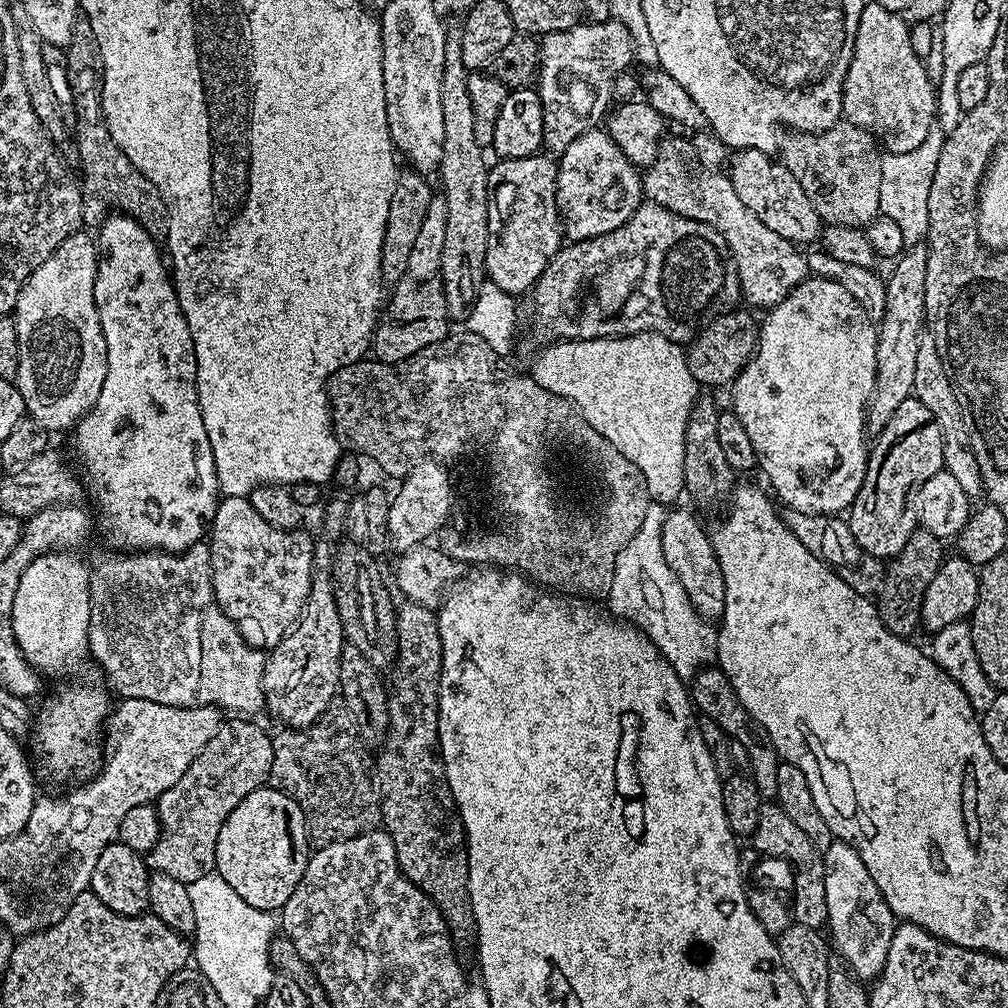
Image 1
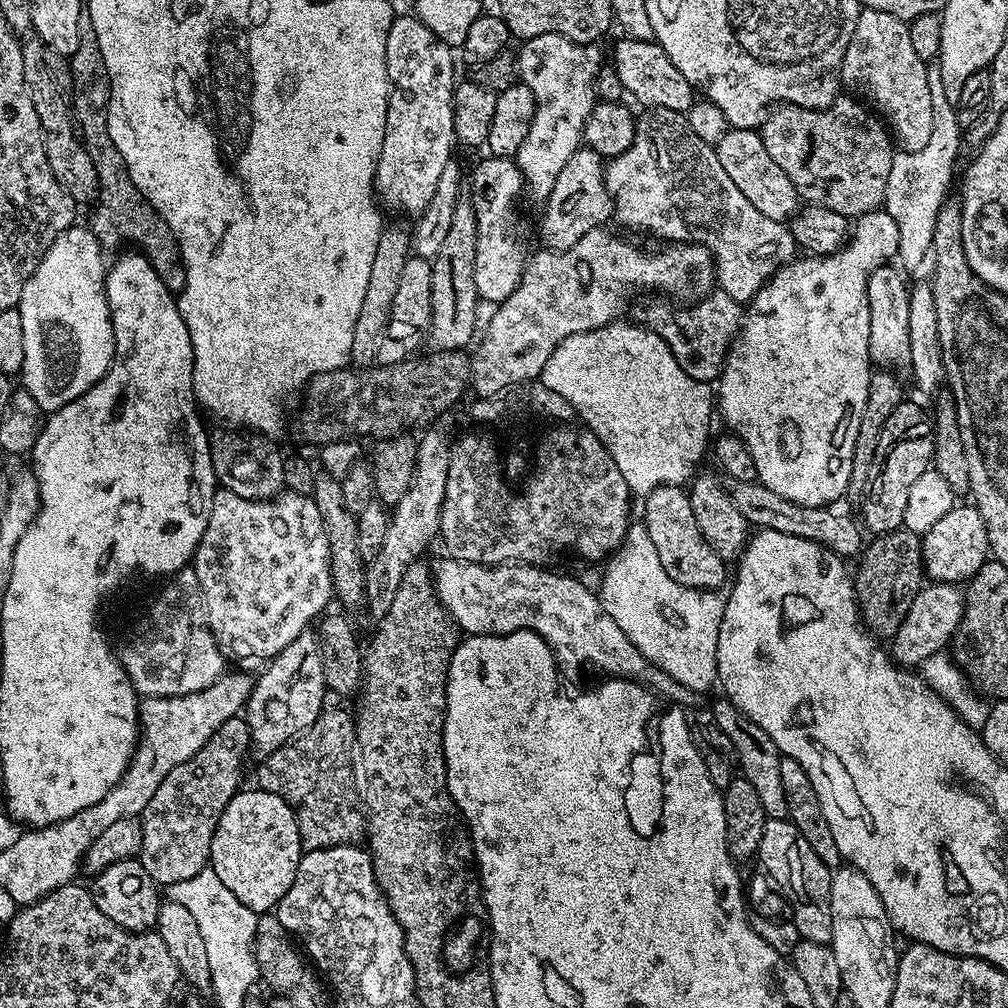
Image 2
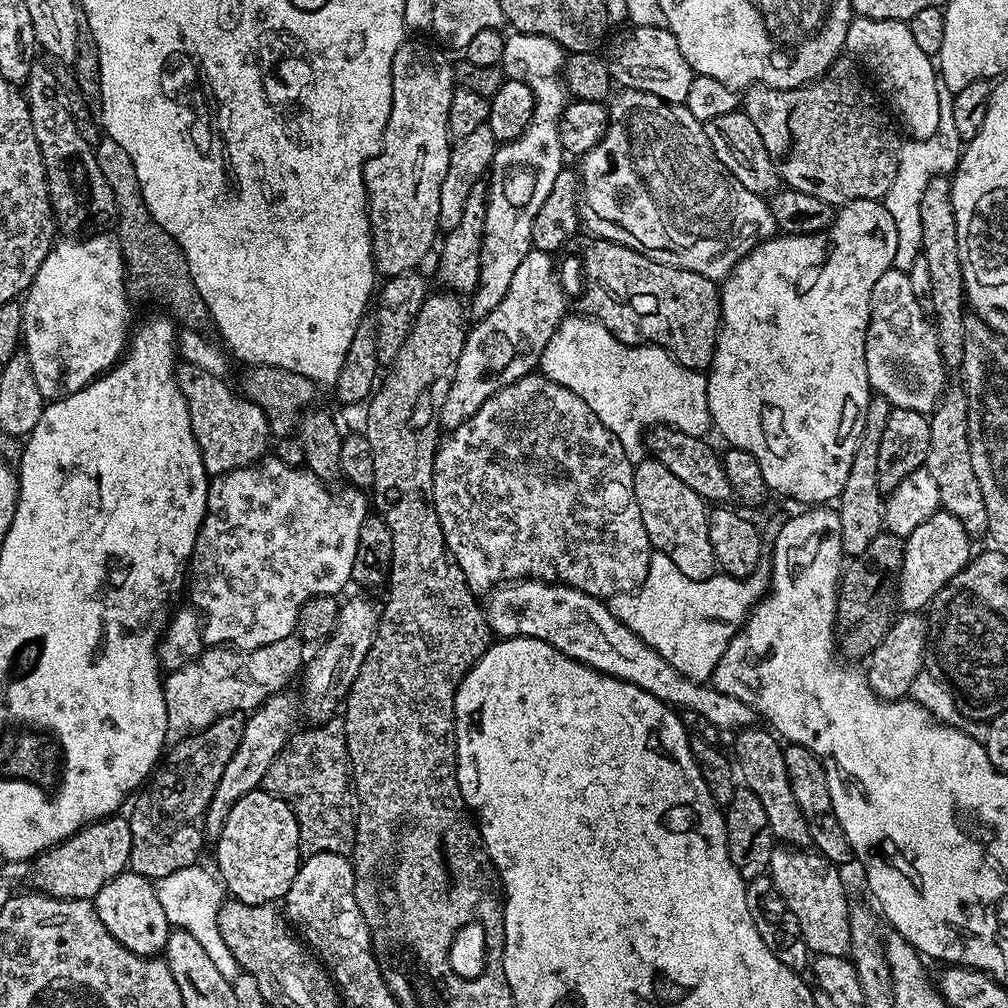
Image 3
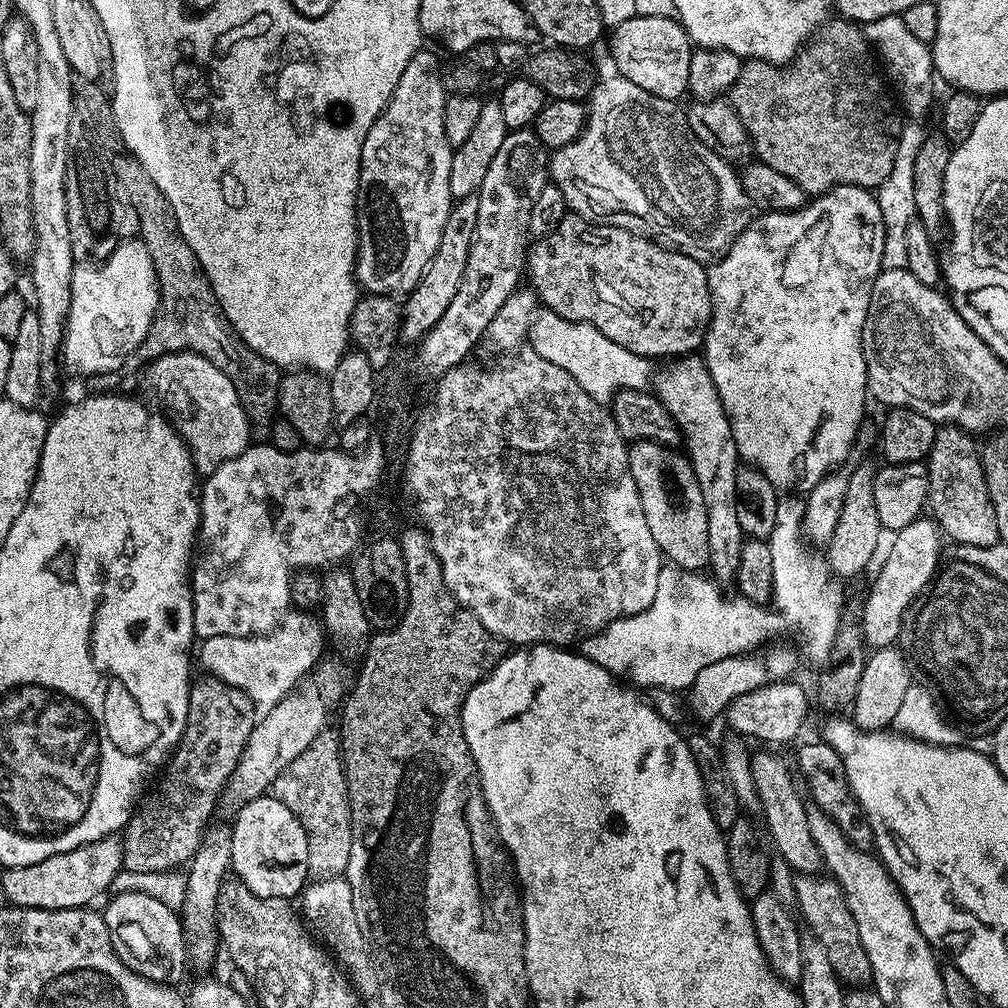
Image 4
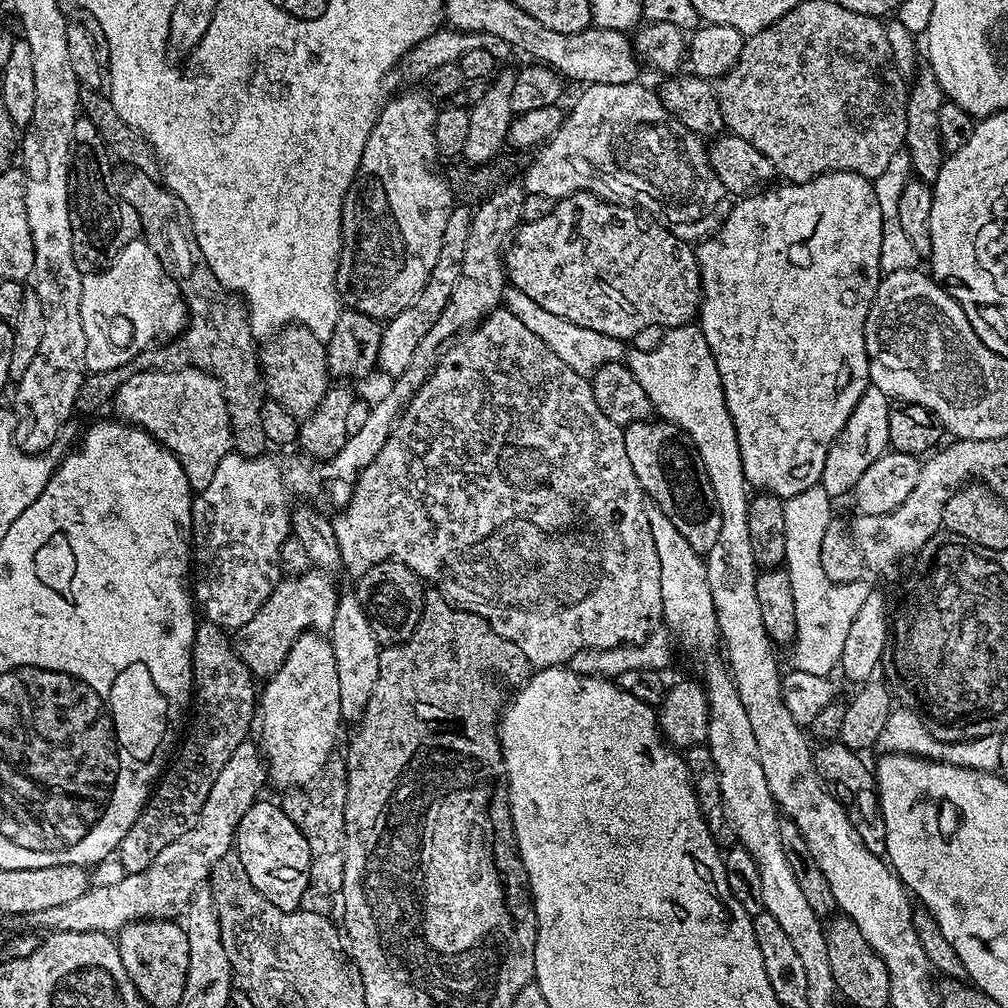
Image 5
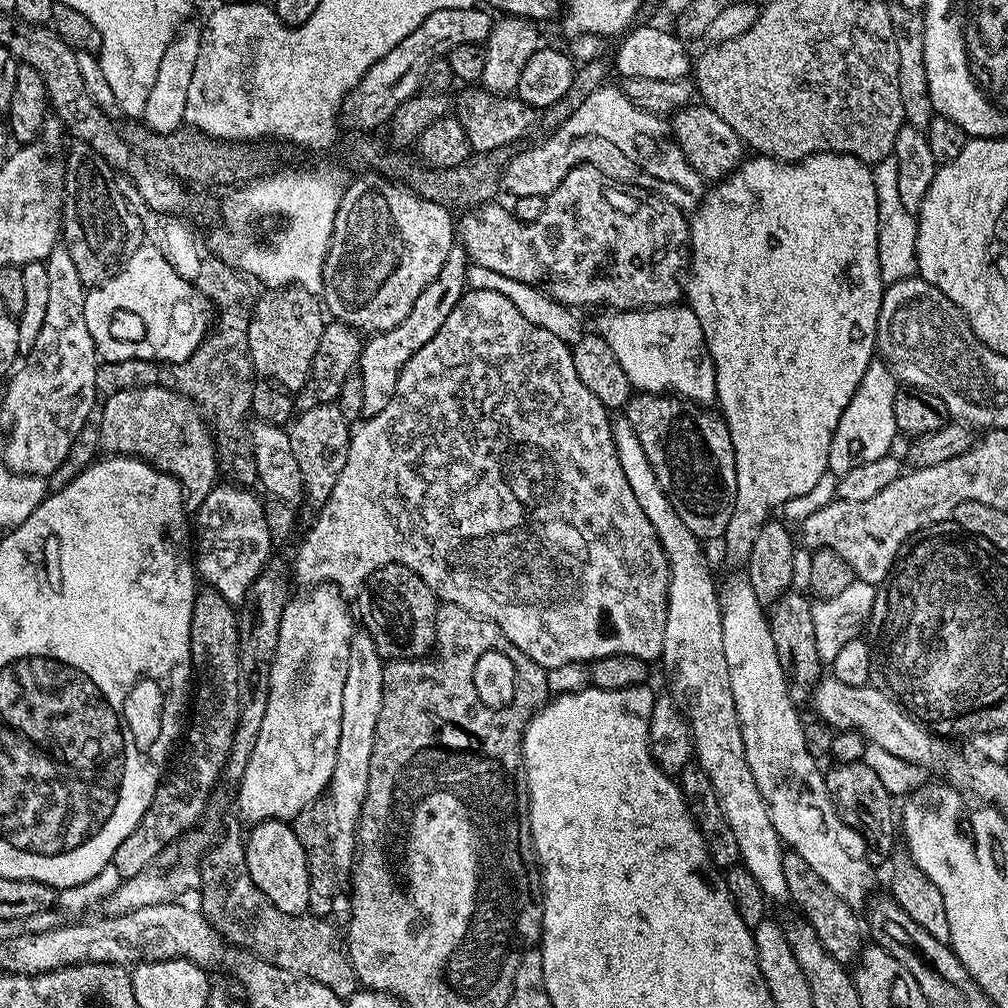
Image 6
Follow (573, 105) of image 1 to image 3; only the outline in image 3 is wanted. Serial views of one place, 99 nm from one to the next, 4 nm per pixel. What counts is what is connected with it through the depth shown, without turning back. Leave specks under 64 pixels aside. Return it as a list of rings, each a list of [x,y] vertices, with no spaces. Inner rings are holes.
[[[523,30],[517,31],[517,36],[508,36],[502,46],[502,58],[499,67],[505,77],[530,82],[538,94],[538,114],[534,118],[534,126],[526,130],[526,134],[513,136],[505,139],[498,150],[498,158],[494,158],[492,175],[488,177],[482,191],[484,194],[484,213],[482,214],[482,230],[480,238],[476,242],[476,261],[472,264],[472,284],[468,287],[468,294],[464,297],[460,308],[460,320],[458,322],[465,328],[465,333],[476,332],[490,318],[498,312],[502,302],[510,296],[510,290],[514,288],[514,274],[518,274],[522,262],[526,262],[528,257],[533,255],[534,249],[534,214],[540,200],[550,190],[550,186],[561,175],[560,159],[562,153],[560,148],[554,143],[553,125],[558,116],[558,106],[556,108],[556,82],[558,86],[558,64],[556,68],[557,49],[553,48],[547,40],[532,35],[531,32]]]

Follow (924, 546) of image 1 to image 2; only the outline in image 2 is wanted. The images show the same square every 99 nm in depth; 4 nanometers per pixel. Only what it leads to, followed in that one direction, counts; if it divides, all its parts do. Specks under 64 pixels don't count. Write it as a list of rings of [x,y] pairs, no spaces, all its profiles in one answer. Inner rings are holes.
[[[903,526],[895,532],[886,532],[867,541],[866,547],[858,557],[856,572],[854,568],[854,587],[856,589],[856,605],[860,607],[860,618],[864,621],[865,628],[877,638],[891,638],[902,624],[910,604],[919,594],[926,580],[924,571],[924,556],[920,553],[922,543],[921,533],[912,532]]]

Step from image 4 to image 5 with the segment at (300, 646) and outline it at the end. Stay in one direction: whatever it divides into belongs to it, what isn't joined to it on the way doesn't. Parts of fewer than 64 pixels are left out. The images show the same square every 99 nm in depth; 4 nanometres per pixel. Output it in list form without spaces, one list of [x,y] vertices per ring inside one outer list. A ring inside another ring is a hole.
[[[309,570],[300,576],[288,576],[266,598],[266,602],[246,622],[246,626],[235,629],[234,647],[244,665],[253,677],[271,678],[286,662],[286,654],[294,646],[296,639],[309,630],[328,630],[334,622],[334,610],[338,591],[332,585],[331,575],[320,570]]]

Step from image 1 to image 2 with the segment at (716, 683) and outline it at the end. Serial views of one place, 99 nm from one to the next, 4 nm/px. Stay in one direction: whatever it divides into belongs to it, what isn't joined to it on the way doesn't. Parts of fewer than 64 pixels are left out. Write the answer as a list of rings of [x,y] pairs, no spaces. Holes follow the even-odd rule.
[[[720,698],[720,701],[712,708],[712,716],[716,719],[716,724],[720,727],[719,731],[734,742],[735,763],[738,765],[739,775],[754,786],[754,791],[758,793],[758,798],[762,801],[762,810],[766,810],[769,820],[787,820],[788,807],[786,806],[786,794],[782,791],[782,766],[780,765],[780,751],[778,746],[758,726],[754,721],[748,720],[739,710],[731,704],[728,699]],[[740,763],[740,768],[739,764]]]

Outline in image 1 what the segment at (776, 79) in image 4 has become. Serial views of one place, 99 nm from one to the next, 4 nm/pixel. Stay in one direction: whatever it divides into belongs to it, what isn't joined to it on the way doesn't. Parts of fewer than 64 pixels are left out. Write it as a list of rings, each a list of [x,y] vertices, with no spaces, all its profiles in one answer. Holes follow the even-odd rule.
[[[837,122],[825,132],[792,130],[787,135],[779,141],[779,159],[798,178],[798,186],[806,190],[806,198],[818,210],[821,221],[825,225],[867,229],[881,215],[882,148],[876,137],[865,128],[847,122]]]

